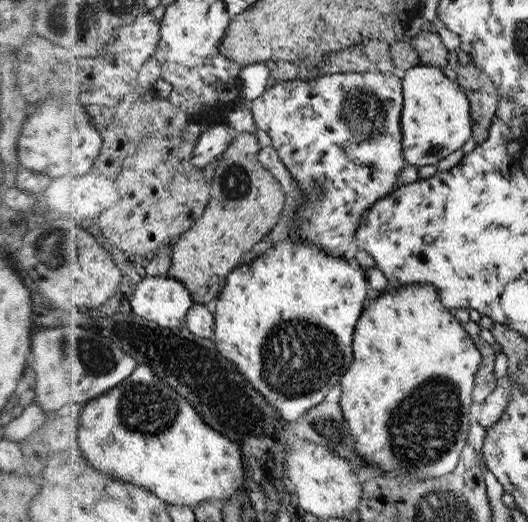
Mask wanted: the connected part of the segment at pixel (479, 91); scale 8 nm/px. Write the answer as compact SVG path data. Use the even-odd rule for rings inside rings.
M452 59L451 66L456 71L455 79L467 93L470 100L473 139L477 144L483 143L490 134L495 111L499 105L498 91L487 73L480 71L473 62L460 65Z

